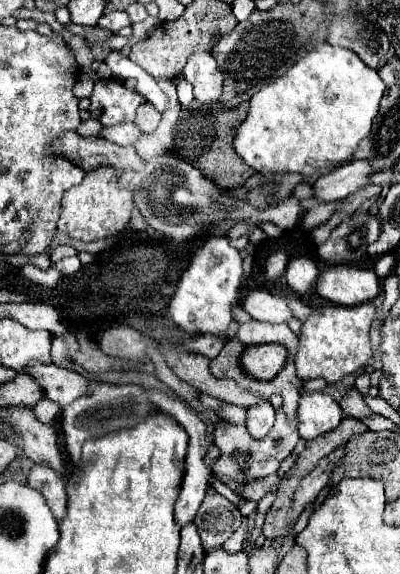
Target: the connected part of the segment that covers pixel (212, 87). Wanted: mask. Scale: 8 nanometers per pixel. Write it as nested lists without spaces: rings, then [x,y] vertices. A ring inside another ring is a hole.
[[[210,53],[190,55],[184,67],[184,79],[194,87],[194,97],[200,103],[218,103],[222,95],[224,75]]]

